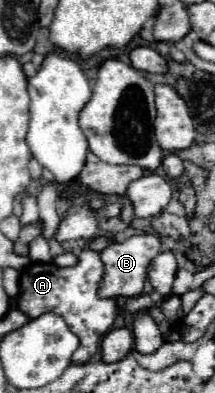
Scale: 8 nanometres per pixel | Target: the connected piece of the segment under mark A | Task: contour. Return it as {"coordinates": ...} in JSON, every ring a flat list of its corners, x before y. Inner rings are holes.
{"coordinates":[[83,249,73,267,57,267,53,263,33,263,21,273,19,285,19,301,17,307,29,317,39,317,45,311,53,311,65,319,69,329,77,333,79,347,71,357,73,365,87,363,99,349,103,335,113,327,117,317,117,299,115,297,99,297,99,283,103,281,105,265,99,253,91,249]]}

